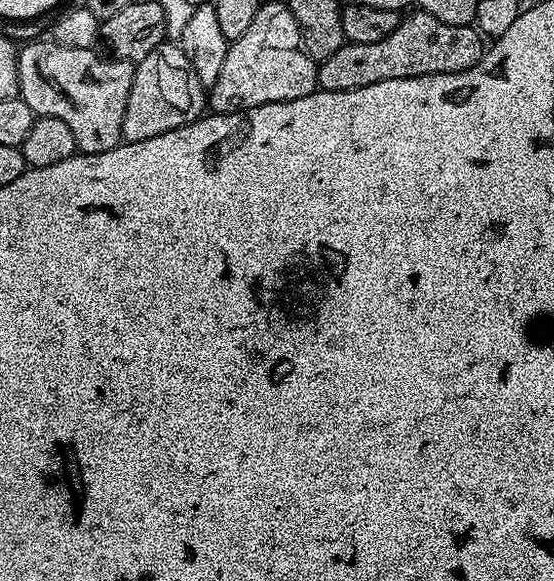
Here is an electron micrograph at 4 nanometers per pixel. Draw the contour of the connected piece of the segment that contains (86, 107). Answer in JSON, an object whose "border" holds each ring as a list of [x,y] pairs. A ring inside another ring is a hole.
{"border":[[[53,39],[38,40],[35,44],[21,45],[18,54],[18,96],[33,110],[35,117],[47,116],[48,118],[60,118],[60,122],[68,125],[68,130],[72,130],[72,138],[76,138],[78,143],[77,151],[84,152],[103,152],[112,150],[117,144],[123,143],[122,127],[124,126],[124,110],[128,110],[128,94],[132,90],[132,78],[134,77],[135,65],[128,60],[109,58],[105,60],[102,56],[97,56],[94,48],[73,48],[72,46],[60,46],[55,44]]]}

